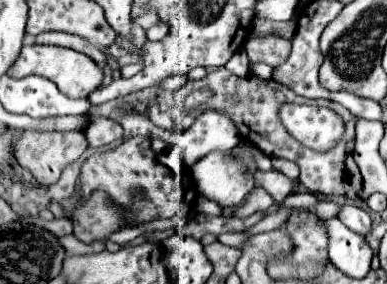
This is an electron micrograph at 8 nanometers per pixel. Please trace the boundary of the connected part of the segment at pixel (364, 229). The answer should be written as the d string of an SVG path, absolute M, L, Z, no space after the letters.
M343 205L337 217L339 217L351 231L355 231L355 233L367 235L369 229L371 229L371 217L369 217L369 213L367 213L363 207Z

